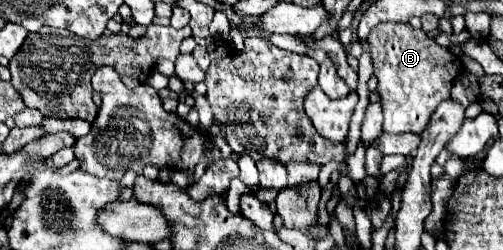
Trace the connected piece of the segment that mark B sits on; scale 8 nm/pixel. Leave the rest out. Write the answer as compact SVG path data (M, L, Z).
M384 22L374 26L366 42L370 44L374 74L378 78L384 132L422 134L438 104L450 98L450 88L462 72L462 62L448 48L428 38L424 30L412 28L406 22Z

